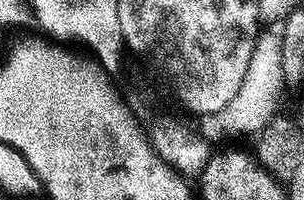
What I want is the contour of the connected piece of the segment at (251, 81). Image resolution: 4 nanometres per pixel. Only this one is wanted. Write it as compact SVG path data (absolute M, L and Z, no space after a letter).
M283 19L267 22L259 32L255 40L253 56L249 60L249 68L243 85L238 90L237 96L227 102L225 108L215 113L202 115L200 119L200 135L209 142L247 134L257 134L263 130L265 124L276 117L277 102L284 89L285 79L281 68L281 37L285 33L285 22Z

